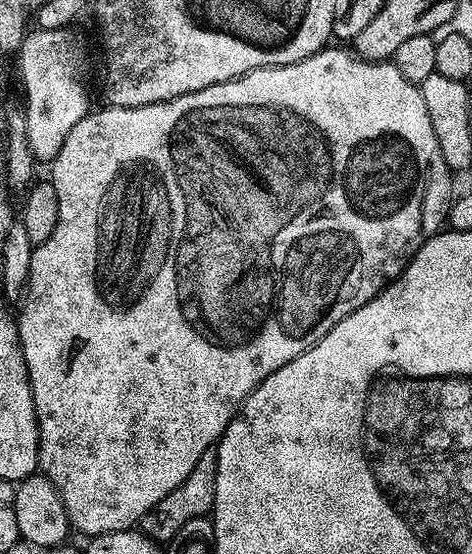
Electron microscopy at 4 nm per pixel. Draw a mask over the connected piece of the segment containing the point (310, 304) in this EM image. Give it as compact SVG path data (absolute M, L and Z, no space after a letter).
M324 47L311 57L301 59L297 63L254 69L243 77L235 77L231 81L217 83L201 91L186 93L175 97L172 101L158 101L141 107L121 105L110 107L111 109L99 109L96 113L95 110L88 112L87 116L75 124L73 131L69 131L61 151L55 156L55 160L50 162L49 180L53 191L57 191L59 218L57 227L53 227L53 235L49 235L45 243L34 246L31 251L31 273L27 276L25 296L22 298L23 310L17 313L19 346L23 349L27 374L31 380L35 415L39 419L39 469L42 476L48 477L61 495L61 503L67 512L68 522L74 528L76 525L81 532L87 533L86 535L112 533L138 526L140 519L150 509L157 507L157 503L161 503L161 499L165 499L165 495L169 495L173 487L181 487L181 483L185 483L185 475L189 475L189 471L197 467L197 459L201 459L201 455L205 455L205 451L218 442L223 432L227 430L228 423L237 416L237 410L247 400L247 396L264 379L281 367L285 367L285 363L297 359L297 355L312 349L326 333L333 331L337 323L341 323L341 319L345 319L345 315L357 311L357 307L365 307L369 299L373 299L386 285L398 279L403 274L403 268L407 266L408 261L415 256L415 252L444 228L453 200L453 192L451 193L453 171L441 155L437 135L433 135L433 123L429 123L429 107L425 107L422 88L409 83L409 79L405 79L405 75L401 75L401 71L397 71L393 63L364 61L354 52L346 53L343 49L331 48Z

